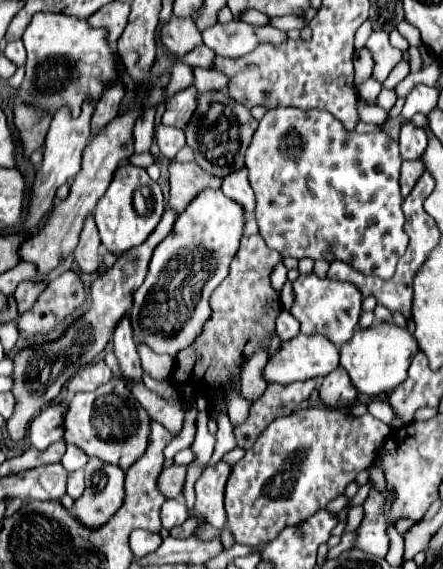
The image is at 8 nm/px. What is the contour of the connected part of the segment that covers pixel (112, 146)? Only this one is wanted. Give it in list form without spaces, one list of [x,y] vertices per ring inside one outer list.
[[[136,109],[132,113],[116,117],[116,121],[112,121],[104,127],[104,133],[98,133],[96,137],[90,139],[90,143],[86,145],[84,155],[82,155],[82,167],[70,187],[70,195],[52,209],[52,215],[42,225],[42,229],[38,229],[28,241],[24,241],[24,245],[20,249],[20,257],[24,261],[36,263],[40,275],[48,275],[50,269],[54,269],[60,263],[60,257],[66,257],[78,245],[78,235],[80,235],[84,219],[94,211],[96,203],[106,193],[120,161],[124,163],[128,159],[128,155],[132,155],[132,125],[138,115],[140,113]]]

